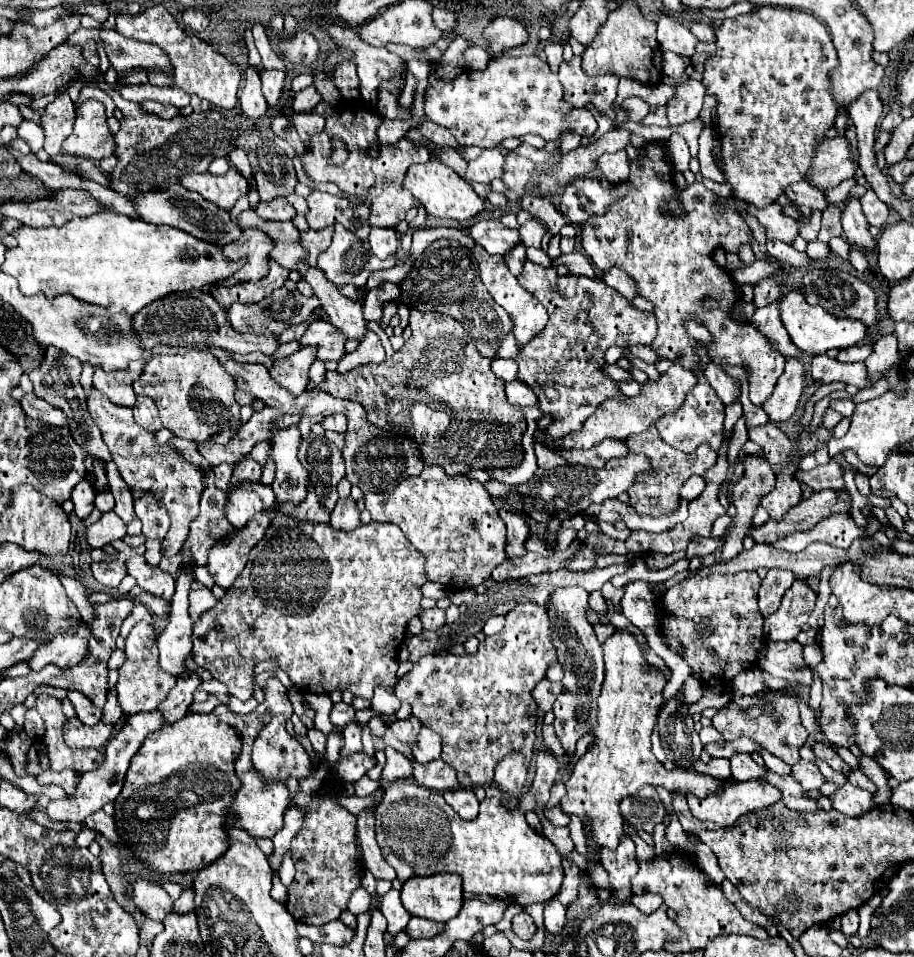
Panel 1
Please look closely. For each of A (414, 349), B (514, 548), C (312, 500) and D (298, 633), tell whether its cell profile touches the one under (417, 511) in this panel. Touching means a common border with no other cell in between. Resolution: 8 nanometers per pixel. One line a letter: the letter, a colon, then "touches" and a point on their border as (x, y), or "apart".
A: touches (443, 470)
B: touches (505, 533)
C: apart
D: touches (408, 541)

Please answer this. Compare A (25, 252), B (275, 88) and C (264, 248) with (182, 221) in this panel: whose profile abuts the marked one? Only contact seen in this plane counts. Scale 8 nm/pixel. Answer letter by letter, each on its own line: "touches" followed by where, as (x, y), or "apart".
A: touches (182, 231)
B: apart
C: touches (233, 241)

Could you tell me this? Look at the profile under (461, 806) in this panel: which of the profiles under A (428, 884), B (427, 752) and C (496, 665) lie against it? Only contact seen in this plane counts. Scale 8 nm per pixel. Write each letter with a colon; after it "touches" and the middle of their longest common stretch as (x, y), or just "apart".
A: apart
B: apart
C: touches (466, 787)

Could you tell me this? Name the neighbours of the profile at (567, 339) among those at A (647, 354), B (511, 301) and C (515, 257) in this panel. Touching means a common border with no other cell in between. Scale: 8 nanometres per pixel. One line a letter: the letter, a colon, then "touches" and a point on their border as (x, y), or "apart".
A: touches (640, 344)
B: touches (541, 304)
C: touches (523, 268)

